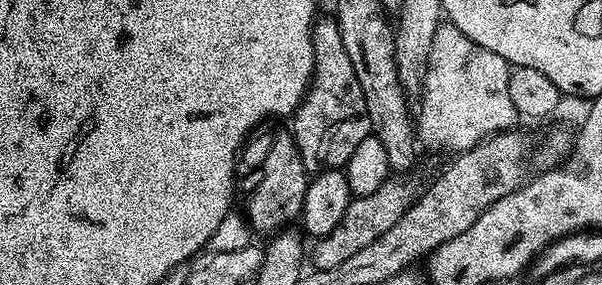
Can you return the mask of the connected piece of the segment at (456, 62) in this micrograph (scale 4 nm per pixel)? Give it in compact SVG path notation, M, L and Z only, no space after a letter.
M450 21L444 22L433 37L423 89L418 92L417 139L431 151L458 153L473 149L482 139L509 131L516 126L513 100L509 98L512 64L489 49L477 45Z

